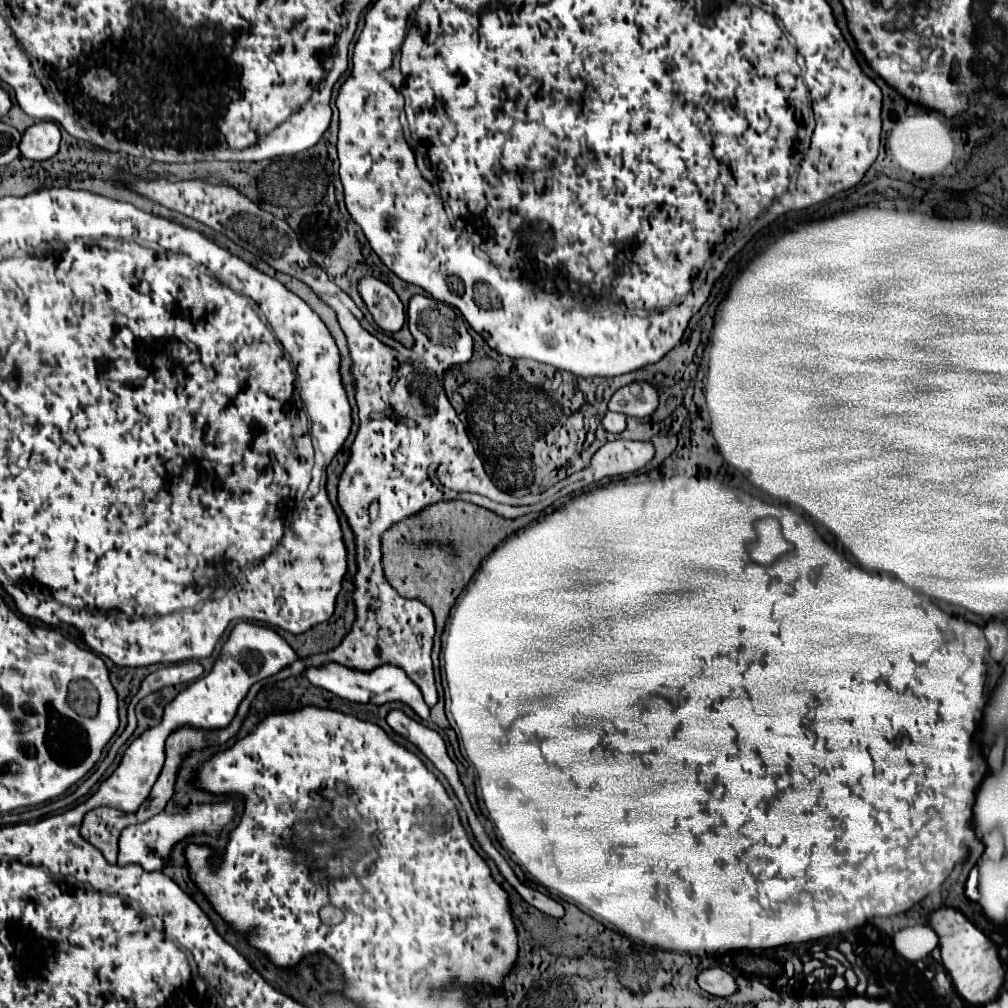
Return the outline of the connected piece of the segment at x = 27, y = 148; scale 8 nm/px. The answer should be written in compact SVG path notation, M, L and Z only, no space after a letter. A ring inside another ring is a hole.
M38 122L22 134L20 152L28 160L48 160L60 148L60 128L54 122Z

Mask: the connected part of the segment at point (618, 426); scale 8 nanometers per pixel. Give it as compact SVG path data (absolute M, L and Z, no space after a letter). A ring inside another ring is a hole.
M606 412L602 424L604 424L604 428L606 428L608 432L620 434L620 432L624 432L624 428L626 428L626 420L628 420L628 416L622 416L622 414L618 414L618 412L616 412L616 414L614 414L614 412Z

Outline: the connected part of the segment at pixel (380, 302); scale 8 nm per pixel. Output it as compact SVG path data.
M364 276L358 282L358 290L360 290L360 296L366 302L374 322L382 330L398 332L404 326L404 322L406 322L404 306L400 302L400 298L396 296L396 292L388 284L384 284L378 278Z

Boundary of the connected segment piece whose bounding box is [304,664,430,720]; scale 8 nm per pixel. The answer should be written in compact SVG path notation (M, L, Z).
M324 664L322 668L306 668L304 676L318 688L330 690L332 694L350 700L350 702L372 702L372 704L384 704L384 702L392 702L392 700L400 700L406 702L422 720L428 720L430 708L426 706L420 688L406 676L406 672L402 672L402 668L394 666L394 664L382 664L378 668L374 668L374 672L354 672L352 668L342 668L342 664Z

